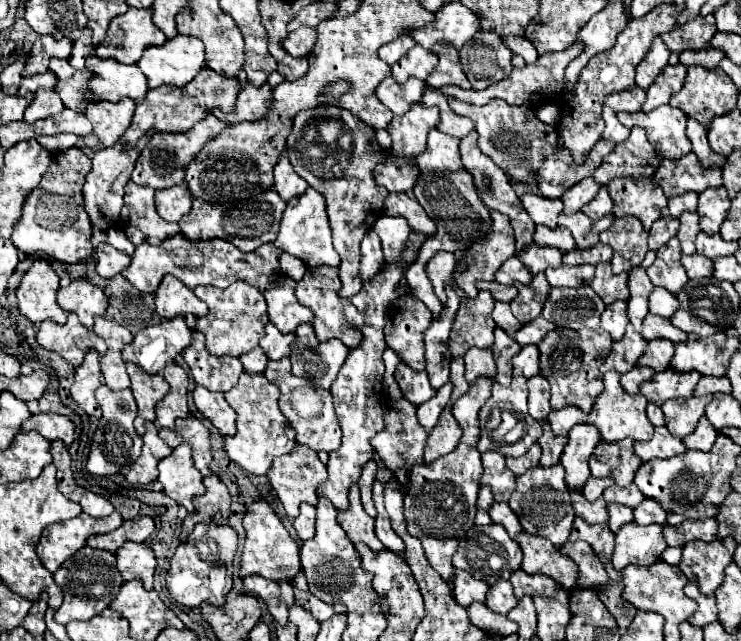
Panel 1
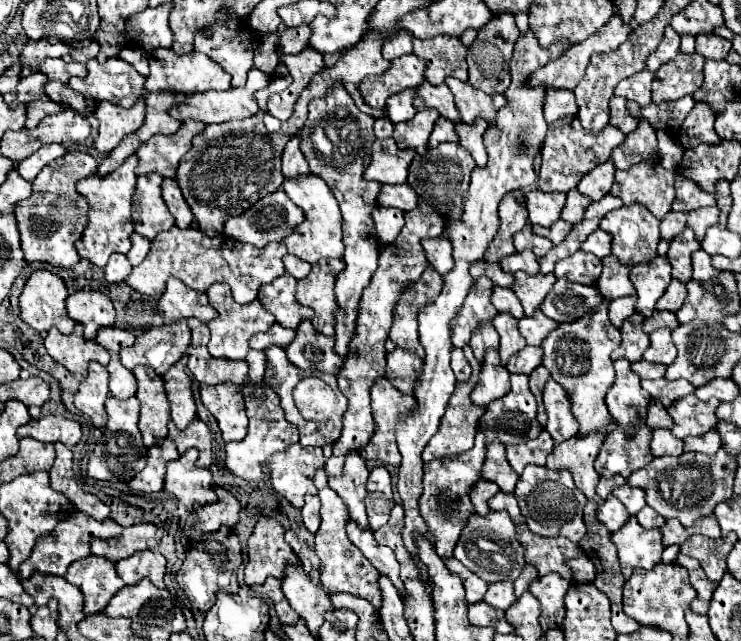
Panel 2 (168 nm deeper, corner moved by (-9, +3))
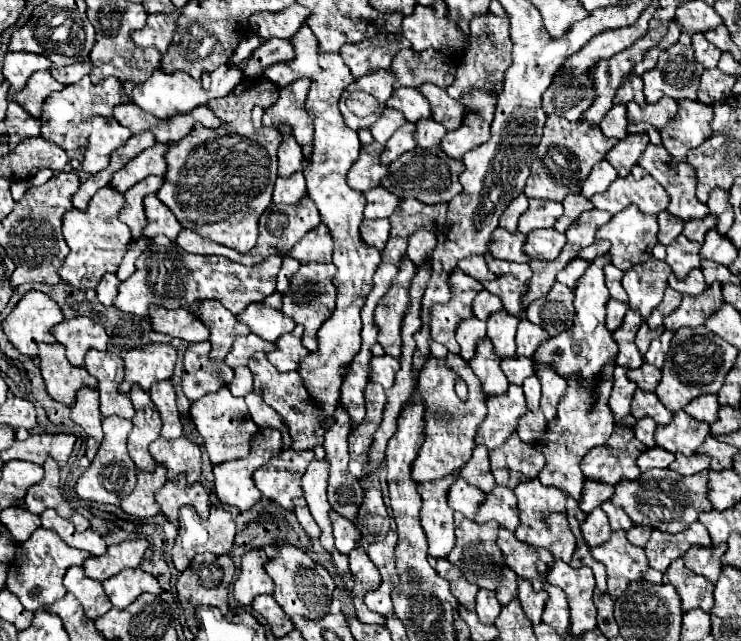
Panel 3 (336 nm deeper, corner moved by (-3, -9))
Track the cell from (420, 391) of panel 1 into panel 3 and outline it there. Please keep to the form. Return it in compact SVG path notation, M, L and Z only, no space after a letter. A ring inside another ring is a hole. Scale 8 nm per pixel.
M374 356L370 364L372 364L370 380L382 384L384 388L390 388L394 384L394 376L396 376L396 372L400 368L400 362L396 358L392 358L392 356L380 356L380 358Z

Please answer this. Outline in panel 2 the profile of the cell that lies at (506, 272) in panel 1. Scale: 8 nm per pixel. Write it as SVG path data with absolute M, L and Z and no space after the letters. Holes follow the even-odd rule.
M522 250L522 252L506 256L504 260L500 260L500 266L504 268L504 272L510 272L510 274L522 270L522 272L534 276L534 274L540 272L538 270L538 258L532 252L528 252L528 250Z

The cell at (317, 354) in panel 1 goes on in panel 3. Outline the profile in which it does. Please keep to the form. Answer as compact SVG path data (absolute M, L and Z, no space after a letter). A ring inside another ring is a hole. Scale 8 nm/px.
M298 324L292 332L284 334L278 338L276 342L276 350L268 354L270 362L280 370L280 372L292 372L300 368L300 362L310 354L308 348L304 348L302 344L302 326Z

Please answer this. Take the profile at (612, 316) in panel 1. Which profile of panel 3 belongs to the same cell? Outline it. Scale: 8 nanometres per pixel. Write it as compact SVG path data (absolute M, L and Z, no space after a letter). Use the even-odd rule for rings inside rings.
M612 298L608 300L608 304L606 304L606 326L608 326L610 332L614 332L622 324L622 318L628 310L630 310L628 304L612 300Z

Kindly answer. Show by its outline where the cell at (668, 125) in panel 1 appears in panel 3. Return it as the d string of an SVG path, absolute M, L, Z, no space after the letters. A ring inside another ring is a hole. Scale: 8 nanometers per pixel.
M662 98L656 104L638 106L636 102L628 102L628 122L648 122L656 130L662 130L670 120L674 120L678 112L678 102L670 98Z

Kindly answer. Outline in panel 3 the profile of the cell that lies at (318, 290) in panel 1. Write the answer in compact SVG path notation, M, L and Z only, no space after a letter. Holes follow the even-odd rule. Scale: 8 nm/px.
M312 262L312 264L306 264L306 266L300 266L300 270L292 276L290 280L290 290L284 294L284 300L282 300L282 312L286 316L290 316L292 320L296 320L298 324L304 326L304 336L302 336L302 344L314 352L318 348L318 338L316 338L316 332L320 330L322 322L332 314L334 310L334 302L336 302L336 290L334 290L334 284L332 284L332 278L336 274L336 268L334 264L318 264L318 262Z

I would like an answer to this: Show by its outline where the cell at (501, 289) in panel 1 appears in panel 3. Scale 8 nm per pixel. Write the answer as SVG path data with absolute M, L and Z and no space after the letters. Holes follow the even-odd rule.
M470 256L470 258L464 258L458 262L458 268L462 272L466 272L468 276L484 282L484 280L494 280L496 276L486 268L486 260L484 256Z

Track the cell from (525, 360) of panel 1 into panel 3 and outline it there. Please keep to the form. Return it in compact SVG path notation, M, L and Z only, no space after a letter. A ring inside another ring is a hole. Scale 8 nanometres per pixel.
M506 358L500 362L500 366L508 382L516 386L522 386L522 380L534 374L534 364L530 358Z

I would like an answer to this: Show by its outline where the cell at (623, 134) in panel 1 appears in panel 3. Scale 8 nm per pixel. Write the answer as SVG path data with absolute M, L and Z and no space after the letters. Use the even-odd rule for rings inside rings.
M622 104L612 106L610 112L606 112L606 116L600 122L600 128L602 128L604 136L612 136L612 138L618 138L618 140L624 140L628 136L626 126L628 126L626 106L622 106Z

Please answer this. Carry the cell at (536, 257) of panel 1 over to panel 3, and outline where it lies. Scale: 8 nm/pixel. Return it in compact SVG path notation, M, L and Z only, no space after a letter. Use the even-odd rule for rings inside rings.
M496 228L494 236L492 236L490 252L494 258L500 258L500 260L530 262L530 256L526 256L526 252L524 252L524 242L526 242L524 234L520 234L520 232L510 234L504 228Z

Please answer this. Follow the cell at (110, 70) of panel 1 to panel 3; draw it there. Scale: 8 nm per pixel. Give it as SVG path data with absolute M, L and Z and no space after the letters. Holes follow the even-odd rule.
M84 76L78 84L66 86L62 92L54 92L52 96L46 98L44 108L42 108L42 136L56 142L62 146L66 152L84 148L88 142L88 132L90 132L90 120L92 116L112 116L114 106L122 102L122 82L118 78L106 78L100 84L92 84L88 76Z

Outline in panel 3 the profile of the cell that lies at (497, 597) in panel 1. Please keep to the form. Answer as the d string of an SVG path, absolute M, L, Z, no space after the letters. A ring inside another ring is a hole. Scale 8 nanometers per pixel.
M480 590L476 596L476 614L482 624L494 624L498 618L502 606L496 600L496 592L492 590Z

